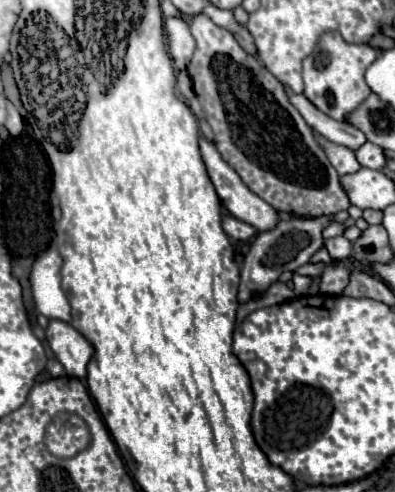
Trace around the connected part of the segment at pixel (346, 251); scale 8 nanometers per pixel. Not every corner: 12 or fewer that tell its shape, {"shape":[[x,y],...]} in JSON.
{"shape":[[341,235],[329,239],[327,251],[343,261],[351,255],[351,241]]}

